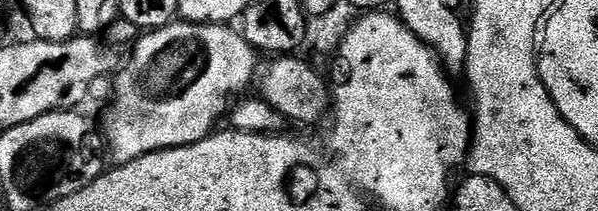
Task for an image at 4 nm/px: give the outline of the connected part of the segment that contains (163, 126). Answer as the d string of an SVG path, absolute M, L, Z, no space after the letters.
M173 21L164 27L145 30L132 47L132 56L115 72L112 104L104 111L102 134L113 164L129 163L155 151L185 147L213 134L216 122L227 116L230 100L258 75L258 52L244 40L235 26L222 23L189 23Z

